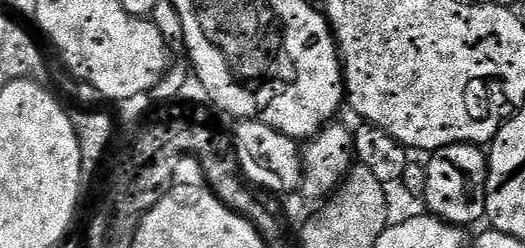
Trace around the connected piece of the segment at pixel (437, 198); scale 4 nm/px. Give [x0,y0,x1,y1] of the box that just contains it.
[422,143,488,229]

